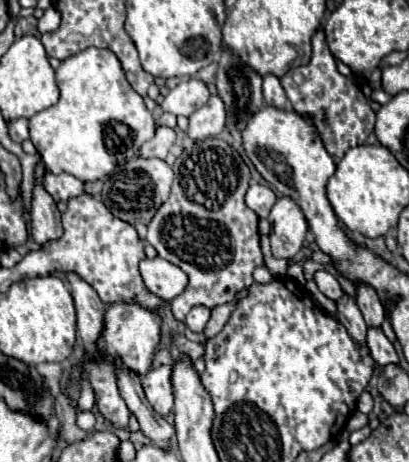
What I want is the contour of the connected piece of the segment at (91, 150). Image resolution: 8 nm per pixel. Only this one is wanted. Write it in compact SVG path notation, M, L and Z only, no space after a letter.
M87 47L85 51L61 61L61 67L57 69L57 85L61 91L59 101L29 119L31 141L51 173L65 171L85 183L103 179L117 165L133 159L139 153L139 147L155 135L155 119L145 107L141 95L129 87L129 81L121 71L121 61L113 55L113 51Z

